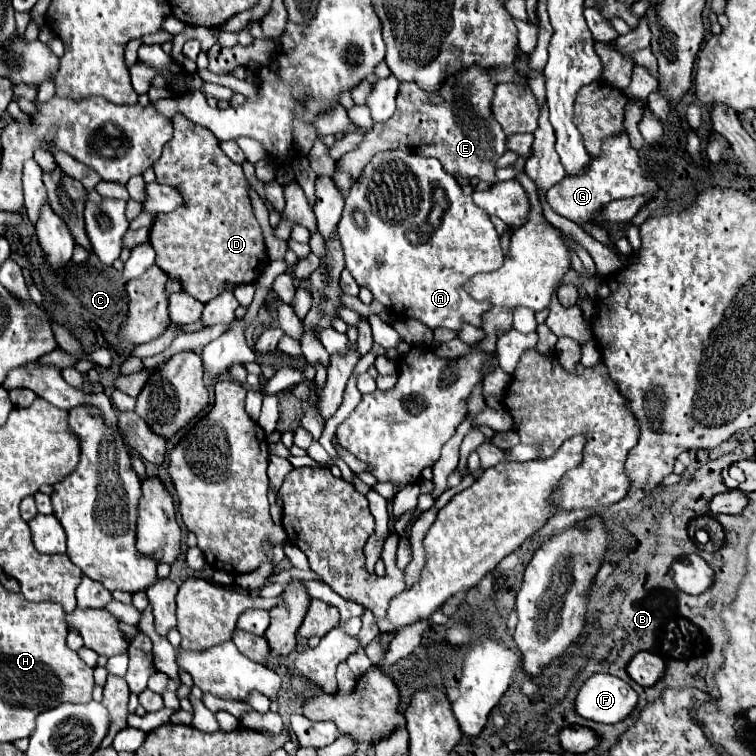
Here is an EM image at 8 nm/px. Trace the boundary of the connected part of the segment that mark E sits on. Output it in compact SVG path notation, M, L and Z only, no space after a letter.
M473 66L463 70L455 76L449 76L441 90L435 94L427 94L419 90L413 82L399 84L399 98L395 114L381 124L375 124L363 142L353 150L347 152L335 168L335 186L347 194L355 180L361 176L363 166L383 150L405 150L419 156L437 158L449 174L463 174L463 176L477 176L491 186L497 184L495 176L495 162L507 150L507 136L499 128L497 120L491 114L491 100L493 100L495 82L491 82L485 68Z

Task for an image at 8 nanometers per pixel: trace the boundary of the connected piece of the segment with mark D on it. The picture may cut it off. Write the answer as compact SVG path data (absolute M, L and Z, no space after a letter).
M181 114L173 116L173 130L175 130L173 138L163 146L163 154L155 162L153 170L157 182L175 186L183 194L183 204L169 214L157 216L155 224L151 226L149 242L157 254L155 264L161 270L165 270L169 278L179 280L187 294L191 294L193 298L205 304L217 298L225 290L225 284L239 286L239 284L257 282L269 258L265 252L261 226L253 216L253 208L249 200L249 184L243 174L243 168L225 156L225 152L219 148L219 140L207 128L195 126L185 116Z

